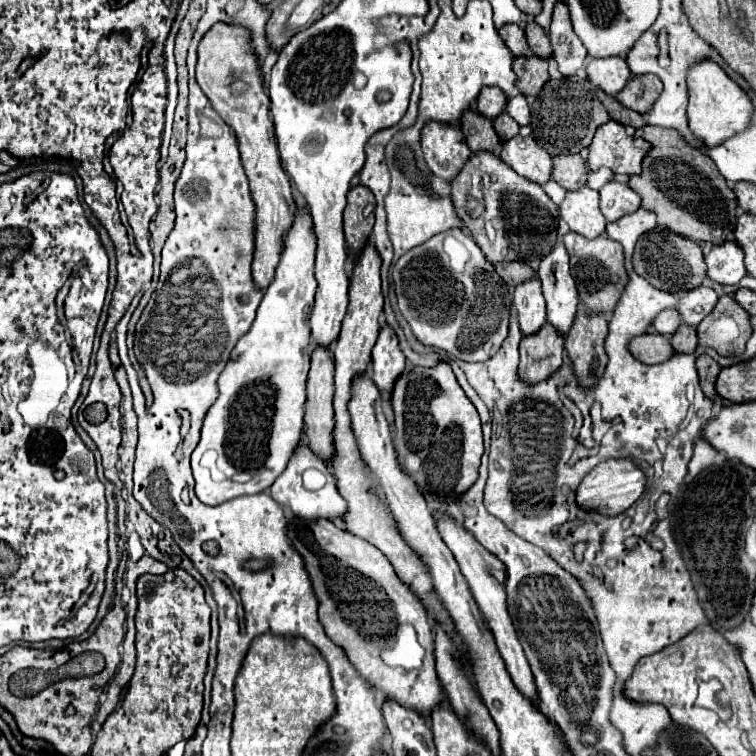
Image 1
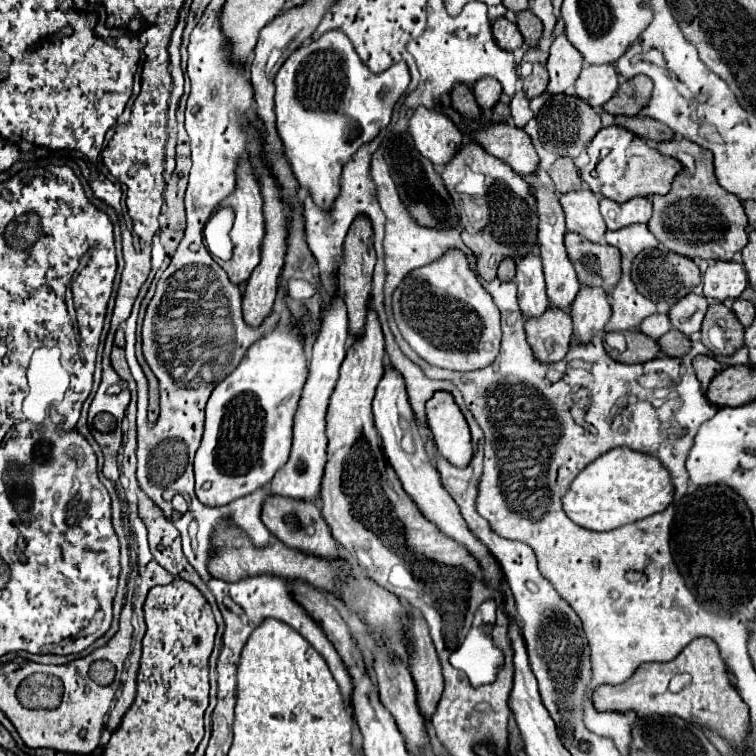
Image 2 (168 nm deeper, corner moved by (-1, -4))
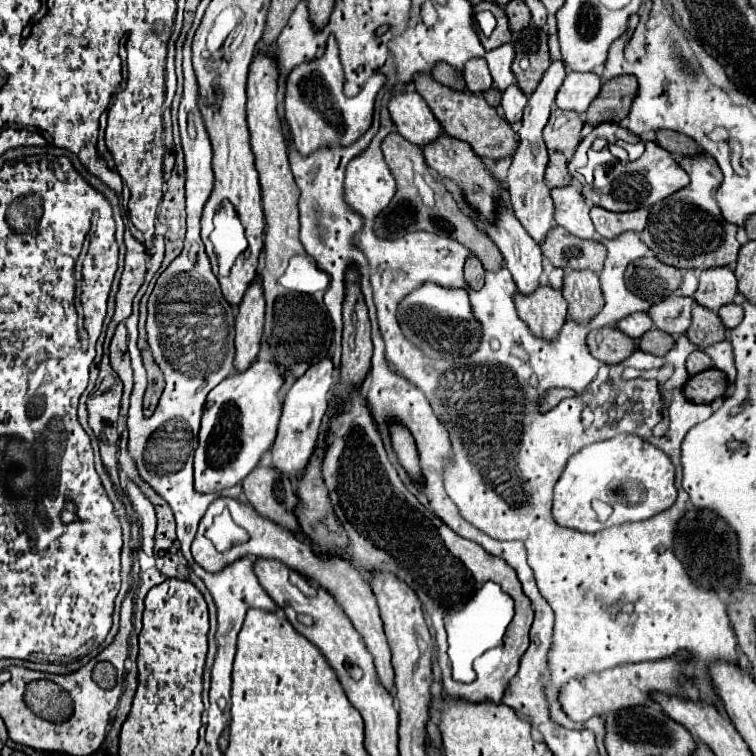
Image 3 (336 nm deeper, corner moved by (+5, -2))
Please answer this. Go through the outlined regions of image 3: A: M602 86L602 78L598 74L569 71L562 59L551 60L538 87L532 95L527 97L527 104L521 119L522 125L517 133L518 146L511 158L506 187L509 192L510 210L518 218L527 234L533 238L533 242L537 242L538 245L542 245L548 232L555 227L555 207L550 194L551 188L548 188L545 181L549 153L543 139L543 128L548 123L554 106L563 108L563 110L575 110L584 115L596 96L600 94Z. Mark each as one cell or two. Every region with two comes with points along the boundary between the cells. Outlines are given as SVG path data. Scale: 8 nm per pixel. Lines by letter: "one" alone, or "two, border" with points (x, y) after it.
A: two, border (568, 70), (555, 94), (555, 105)

